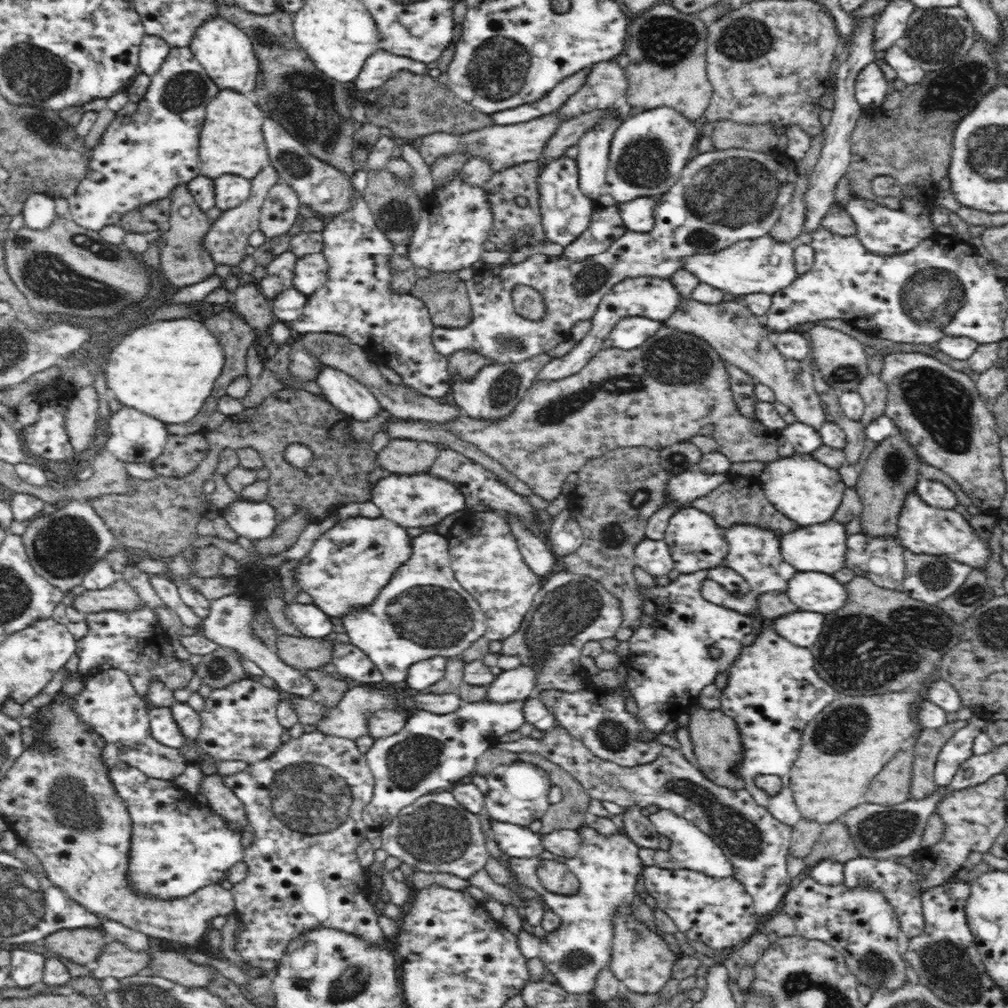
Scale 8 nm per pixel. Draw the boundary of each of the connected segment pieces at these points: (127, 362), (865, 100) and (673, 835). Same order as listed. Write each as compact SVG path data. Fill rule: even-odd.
M195 316L154 322L128 334L110 353L105 367L105 378L108 388L112 389L122 406L148 414L164 424L182 424L188 423L200 412L222 368L224 368L224 351L220 342L216 335L210 334L203 319Z
M879 62L869 63L856 78L856 101L862 108L879 108L888 95L888 82Z
M659 809L656 813L650 813L649 819L660 835L670 838L668 851L678 869L696 870L696 872L703 872L705 876L714 879L734 877L735 869L715 840L710 838L703 830L700 830L700 828L694 826L690 821L676 816L672 811L666 809Z

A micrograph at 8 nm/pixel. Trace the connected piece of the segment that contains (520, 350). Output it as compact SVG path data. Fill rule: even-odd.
M746 149L712 150L696 155L682 170L682 177L670 187L654 206L652 230L645 233L626 231L617 238L602 254L587 258L586 261L569 261L564 255L548 256L538 252L520 263L493 265L490 270L475 272L474 276L464 281L470 302L473 320L465 327L435 326L432 342L435 349L444 356L460 350L471 350L485 356L493 363L522 362L552 350L558 343L571 336L574 324L591 320L599 301L608 294L611 286L625 278L638 275L655 275L668 278L683 268L683 258L695 254L712 254L728 249L737 242L752 240L769 234L770 229L779 221L781 208L786 206L793 195L796 183L795 162L784 153L760 153ZM526 285L535 288L545 304L546 316L535 322L526 320L515 312L511 294L516 287Z

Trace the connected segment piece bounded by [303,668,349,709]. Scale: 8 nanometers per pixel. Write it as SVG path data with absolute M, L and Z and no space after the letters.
M320 668L304 670L303 674L312 681L315 688L311 699L325 704L328 709L334 708L349 689L348 684L341 677L328 674Z

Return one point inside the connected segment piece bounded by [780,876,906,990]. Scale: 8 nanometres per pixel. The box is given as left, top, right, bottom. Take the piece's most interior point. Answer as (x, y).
(860, 923)

